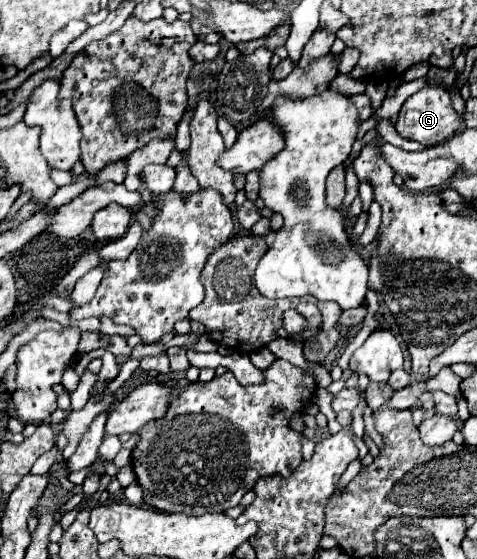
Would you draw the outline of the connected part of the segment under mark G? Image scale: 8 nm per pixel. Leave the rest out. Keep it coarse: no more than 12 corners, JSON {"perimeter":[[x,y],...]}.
{"perimeter":[[428,85],[400,109],[396,131],[426,147],[452,137],[448,89]]}

